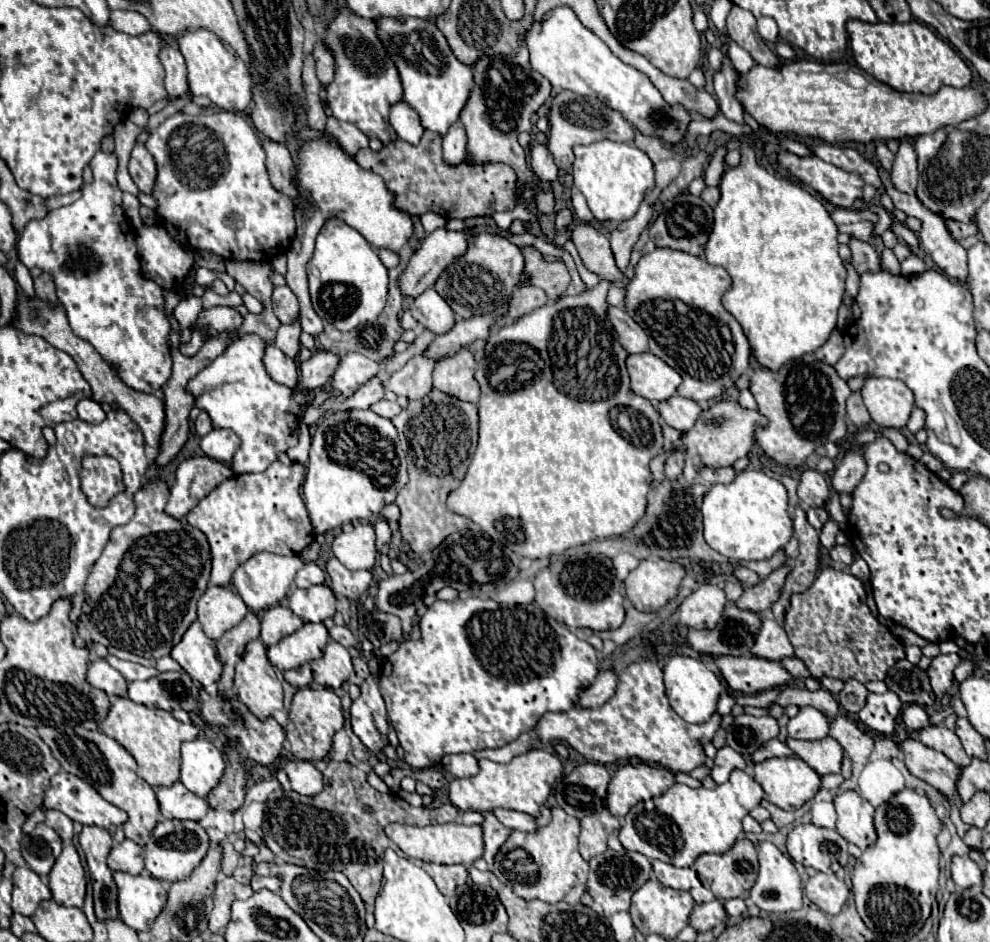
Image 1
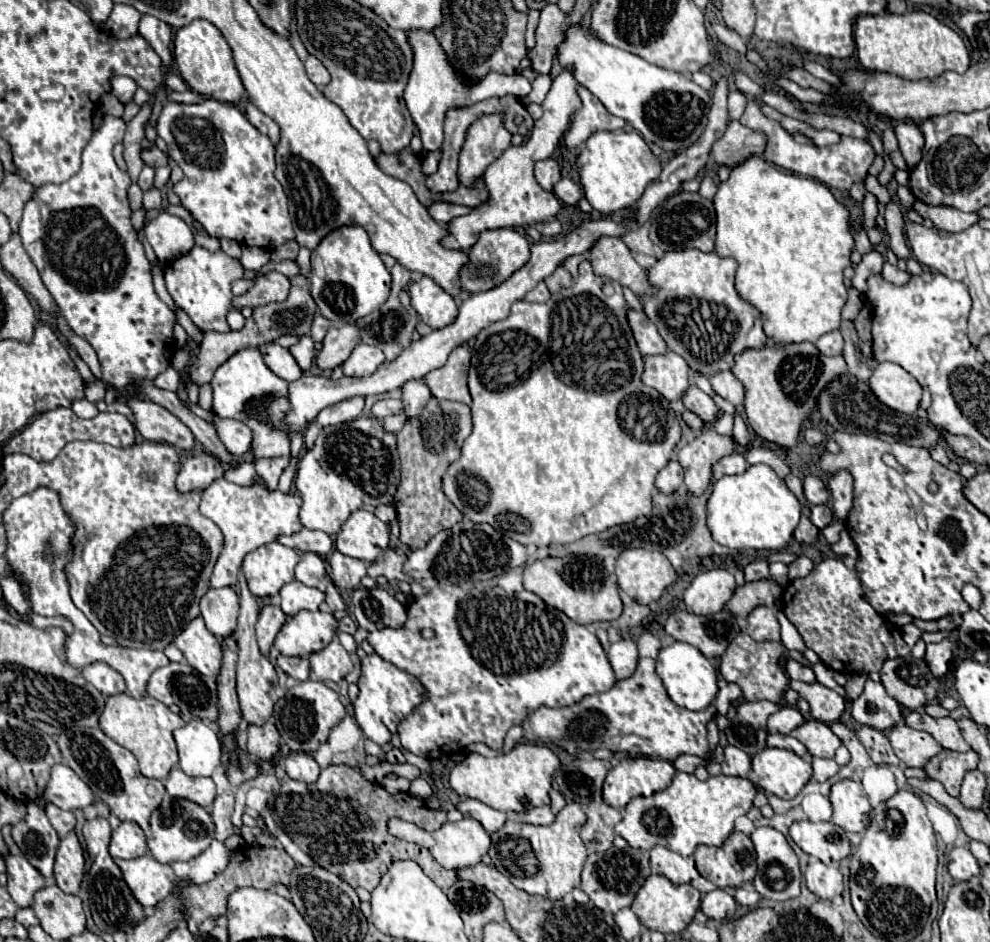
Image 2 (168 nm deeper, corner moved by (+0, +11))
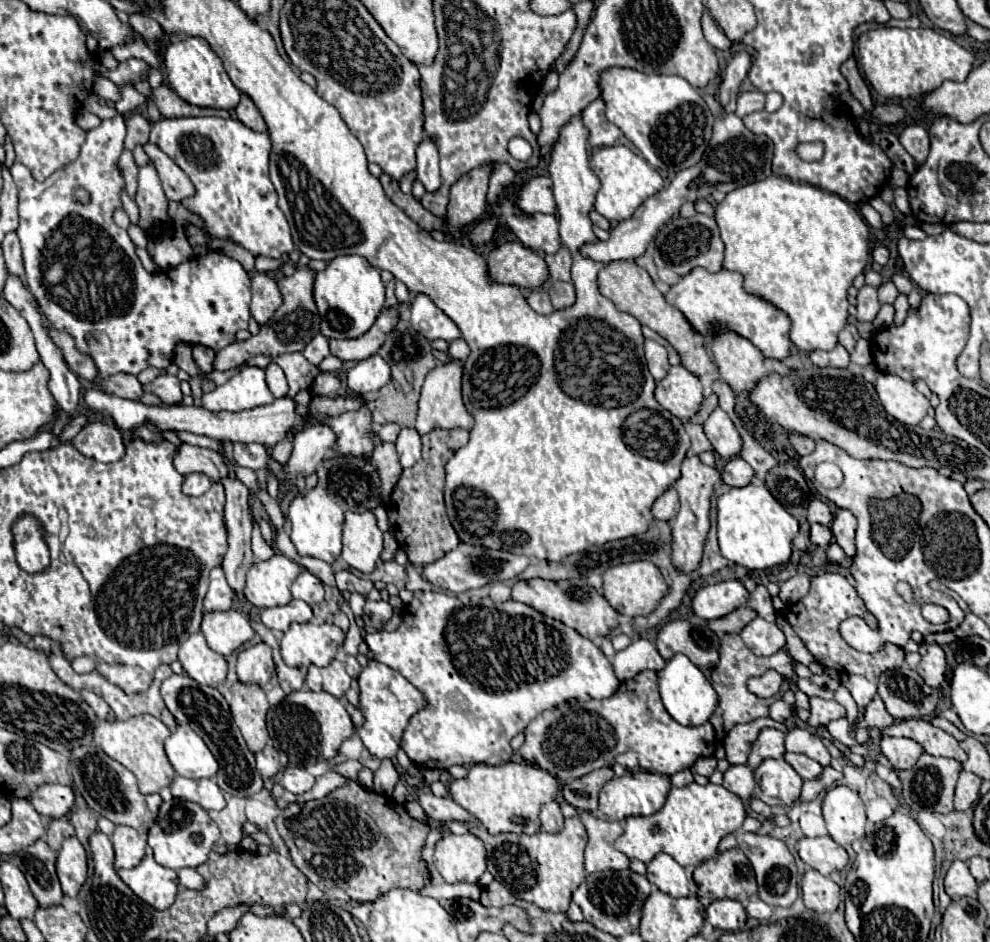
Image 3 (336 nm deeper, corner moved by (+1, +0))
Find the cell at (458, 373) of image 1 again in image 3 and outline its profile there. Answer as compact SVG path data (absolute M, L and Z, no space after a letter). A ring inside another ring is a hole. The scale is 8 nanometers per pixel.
M454 360L446 362L444 366L434 368L434 372L430 372L422 384L420 390L420 400L418 400L418 416L416 416L416 432L428 434L436 428L464 428L464 430L472 430L474 420L468 414L468 410L464 408L462 402L462 394L460 394L460 380L462 380L462 366Z

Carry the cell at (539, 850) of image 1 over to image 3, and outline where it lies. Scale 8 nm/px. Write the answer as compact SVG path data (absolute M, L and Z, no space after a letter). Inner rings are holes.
M578 816L574 818L566 818L566 826L562 832L558 834L550 834L550 832L536 832L532 836L528 834L498 834L498 836L490 836L482 826L476 824L468 824L466 826L472 834L476 834L486 848L486 858L488 858L488 872L494 876L494 880L502 880L502 884L506 884L506 888L510 888L510 892L526 902L532 902L536 906L540 906L542 910L550 910L550 912L566 912L568 904L570 904L570 896L574 892L574 888L578 888L578 884L586 878L586 870L584 870L584 846L586 846L586 828L580 822Z

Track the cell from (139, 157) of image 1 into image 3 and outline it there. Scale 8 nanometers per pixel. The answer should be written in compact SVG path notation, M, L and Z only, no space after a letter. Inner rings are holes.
M146 144L144 150L150 156L150 160L154 160L154 166L158 168L158 174L160 174L163 190L166 192L168 200L182 202L182 200L194 196L194 186L192 186L190 178L156 144Z

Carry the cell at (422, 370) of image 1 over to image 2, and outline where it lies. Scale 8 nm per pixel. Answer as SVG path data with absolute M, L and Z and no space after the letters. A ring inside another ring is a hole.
M411 379L407 381L403 387L403 407L407 417L415 417L421 413L421 409L425 407L425 403L431 397L431 391L427 387L427 383L423 379Z

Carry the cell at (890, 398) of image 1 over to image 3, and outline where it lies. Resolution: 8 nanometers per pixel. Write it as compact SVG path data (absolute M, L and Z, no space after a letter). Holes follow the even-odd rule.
M878 372L876 392L886 412L902 424L920 424L930 410L930 400L900 376Z

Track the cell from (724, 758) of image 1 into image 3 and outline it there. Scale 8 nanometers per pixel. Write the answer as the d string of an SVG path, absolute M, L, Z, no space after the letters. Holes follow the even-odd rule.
M730 766L724 772L724 784L726 790L734 792L742 798L742 802L748 802L754 792L754 774L748 766Z

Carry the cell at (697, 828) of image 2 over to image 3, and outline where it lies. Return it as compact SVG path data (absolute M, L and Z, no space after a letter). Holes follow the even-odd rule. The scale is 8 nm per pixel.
M696 782L672 788L668 792L666 804L654 816L630 816L626 818L624 834L616 840L614 848L624 852L630 860L640 860L648 864L658 852L670 854L680 866L700 864L710 856L716 856L718 842L738 830L746 818L746 810L742 800L726 790L724 786L706 784L700 786Z

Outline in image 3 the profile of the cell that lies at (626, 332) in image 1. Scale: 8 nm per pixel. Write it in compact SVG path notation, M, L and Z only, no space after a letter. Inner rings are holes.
M646 340L644 350L646 350L646 360L648 360L648 370L654 376L654 380L660 382L668 374L668 368L670 368L668 352L662 344L658 344L654 340Z

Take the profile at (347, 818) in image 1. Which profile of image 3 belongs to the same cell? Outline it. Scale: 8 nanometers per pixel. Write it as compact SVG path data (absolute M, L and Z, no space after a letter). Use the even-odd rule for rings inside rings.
M348 780L344 786L332 790L322 800L312 800L304 806L290 804L286 810L280 812L276 826L282 840L290 848L290 856L298 870L324 892L328 892L330 888L340 888L348 894L350 900L362 904L372 902L394 888L420 890L426 884L422 872L422 846L430 832L430 826L410 818L402 804L392 804L392 798L366 790L356 780Z

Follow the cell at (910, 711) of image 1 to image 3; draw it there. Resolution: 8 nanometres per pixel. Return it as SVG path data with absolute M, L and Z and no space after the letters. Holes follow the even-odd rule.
M934 716L932 720L930 720L934 726L938 726L938 728L942 728L944 732L948 732L948 734L952 734L956 740L964 740L966 738L966 734L964 732L960 732L952 722L948 722L948 720L944 720L944 718L940 718L940 716Z

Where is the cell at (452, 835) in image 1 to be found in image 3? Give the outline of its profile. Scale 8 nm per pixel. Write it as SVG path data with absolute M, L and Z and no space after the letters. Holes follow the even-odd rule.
M444 834L434 850L434 866L448 882L478 882L486 872L486 850L474 834Z

